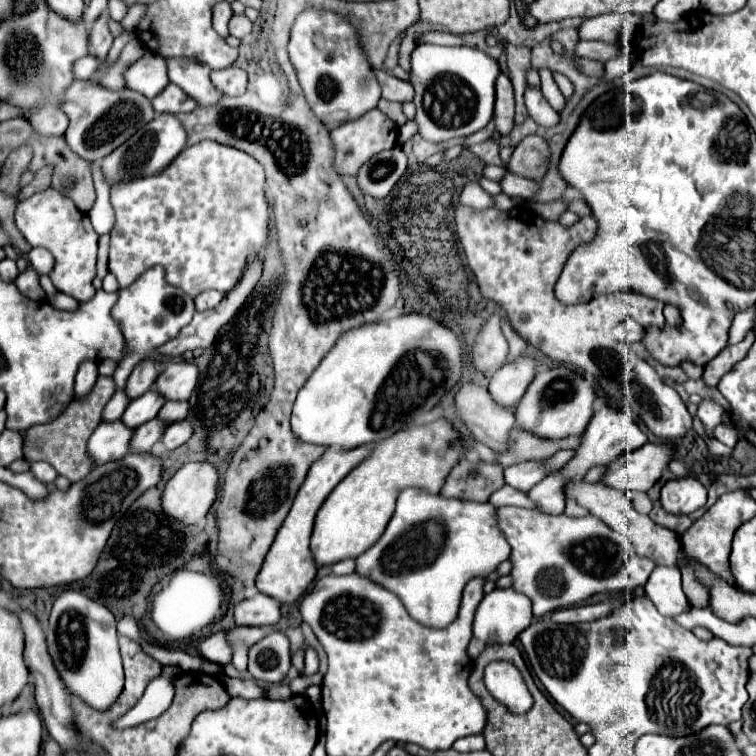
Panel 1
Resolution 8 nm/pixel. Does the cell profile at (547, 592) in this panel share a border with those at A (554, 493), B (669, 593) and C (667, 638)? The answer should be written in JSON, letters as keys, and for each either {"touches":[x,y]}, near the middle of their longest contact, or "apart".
{"A":{"touches":[548,512]},"B":{"touches":[649,575]},"C":{"touches":[541,617]}}

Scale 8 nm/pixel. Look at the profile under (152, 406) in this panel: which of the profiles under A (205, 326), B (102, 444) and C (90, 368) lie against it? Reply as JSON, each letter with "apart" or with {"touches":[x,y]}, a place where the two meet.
{"A":"apart","B":{"touches":[126,424]},"C":"apart"}

